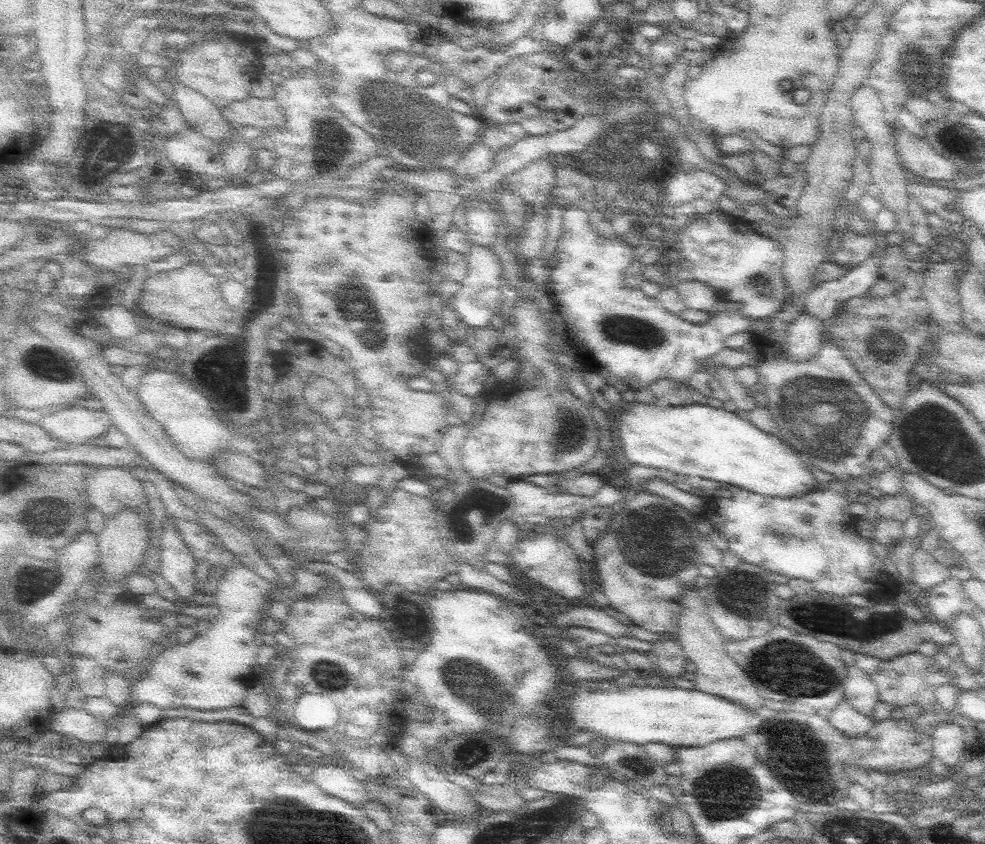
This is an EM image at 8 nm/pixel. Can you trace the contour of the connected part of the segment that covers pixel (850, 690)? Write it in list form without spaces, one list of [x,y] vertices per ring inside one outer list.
[[[852,664],[852,666],[847,666],[847,668],[847,676],[843,682],[845,699],[858,712],[872,717],[876,705],[881,701],[877,684],[872,679],[872,676],[862,672],[857,664]]]

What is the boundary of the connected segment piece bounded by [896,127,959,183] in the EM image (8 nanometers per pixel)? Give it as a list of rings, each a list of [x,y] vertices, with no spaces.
[[[904,127],[896,130],[896,137],[903,165],[918,179],[943,183],[958,178],[957,164],[938,154],[926,138],[910,134]]]

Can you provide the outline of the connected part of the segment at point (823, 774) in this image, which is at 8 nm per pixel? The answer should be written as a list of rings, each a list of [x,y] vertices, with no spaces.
[[[782,710],[782,712],[778,712],[774,718],[764,719],[766,720],[766,724],[763,726],[764,730],[760,730],[760,734],[758,734],[758,738],[760,738],[760,742],[758,742],[756,750],[757,750],[757,757],[768,766],[768,768],[772,771],[772,774],[776,775],[776,778],[780,778],[780,782],[784,783],[784,786],[788,786],[788,790],[791,790],[796,796],[798,796],[799,802],[799,809],[800,812],[803,814],[812,814],[813,810],[810,808],[814,808],[814,804],[833,804],[836,806],[841,805],[841,802],[846,798],[848,795],[848,790],[855,781],[846,773],[844,766],[849,764],[850,766],[862,768],[868,773],[868,770],[878,770],[885,774],[895,774],[899,770],[914,770],[924,766],[930,762],[931,758],[933,757],[933,742],[932,738],[928,735],[925,735],[919,725],[914,724],[913,721],[910,721],[906,718],[902,719],[894,719],[891,716],[886,718],[886,720],[875,722],[874,726],[867,732],[864,733],[862,736],[858,738],[848,738],[848,736],[844,736],[844,733],[841,730],[838,730],[829,720],[826,720],[820,714],[808,714],[803,713],[800,711],[790,711],[790,710]]]

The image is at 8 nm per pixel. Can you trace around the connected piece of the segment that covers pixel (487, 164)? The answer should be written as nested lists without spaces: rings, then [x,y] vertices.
[[[482,140],[475,142],[453,168],[454,175],[474,179],[493,169],[493,150]]]

